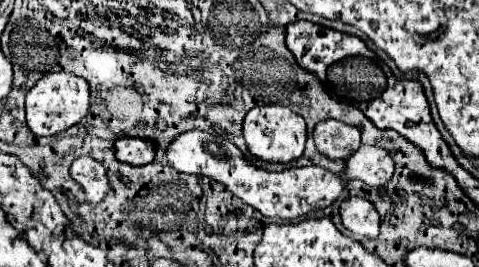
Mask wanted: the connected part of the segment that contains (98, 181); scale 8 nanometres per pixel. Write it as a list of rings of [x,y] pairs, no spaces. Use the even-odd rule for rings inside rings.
[[[77,157],[71,163],[71,177],[85,189],[87,201],[97,205],[109,191],[109,181],[101,163],[91,157]]]

